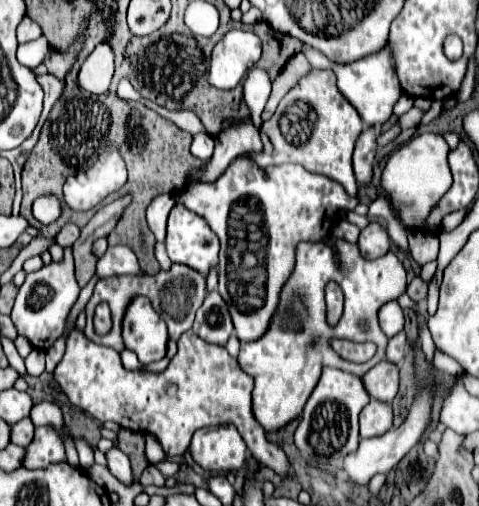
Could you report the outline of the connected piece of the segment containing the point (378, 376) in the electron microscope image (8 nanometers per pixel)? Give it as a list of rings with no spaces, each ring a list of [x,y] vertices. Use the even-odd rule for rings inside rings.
[[[381,361],[373,369],[369,369],[363,377],[363,387],[371,399],[391,403],[399,389],[399,371],[393,363]]]

